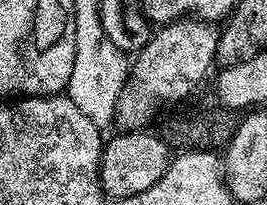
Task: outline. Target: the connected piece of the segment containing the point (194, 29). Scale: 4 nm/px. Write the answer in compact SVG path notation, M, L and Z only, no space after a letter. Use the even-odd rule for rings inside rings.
M187 17L159 26L142 50L133 56L126 83L114 107L114 118L123 132L149 128L165 103L178 103L198 87L218 54L219 28L213 22Z

